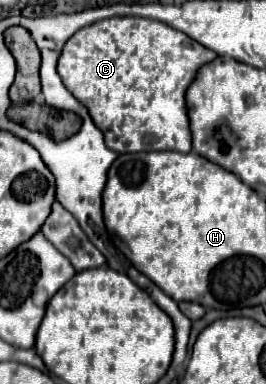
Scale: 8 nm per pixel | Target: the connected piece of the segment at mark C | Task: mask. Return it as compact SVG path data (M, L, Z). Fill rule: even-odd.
M111 17L79 29L57 61L63 85L81 101L115 153L191 151L185 91L195 73L217 53L185 33L145 17Z

